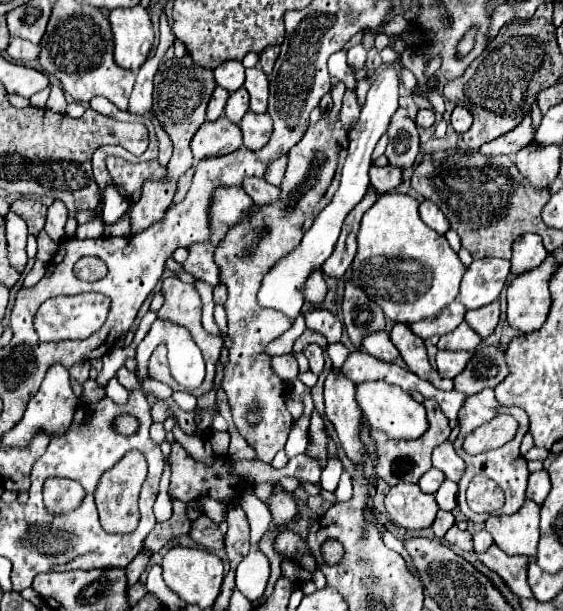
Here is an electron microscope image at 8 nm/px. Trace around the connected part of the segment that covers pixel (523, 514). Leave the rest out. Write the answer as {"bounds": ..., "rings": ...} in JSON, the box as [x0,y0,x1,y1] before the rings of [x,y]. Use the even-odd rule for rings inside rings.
{"bounds":[485,500,539,560],"rings":[[[525,500],[525,504],[511,516],[491,514],[485,528],[505,554],[521,554],[535,560],[539,542],[539,506],[535,502]]]}

